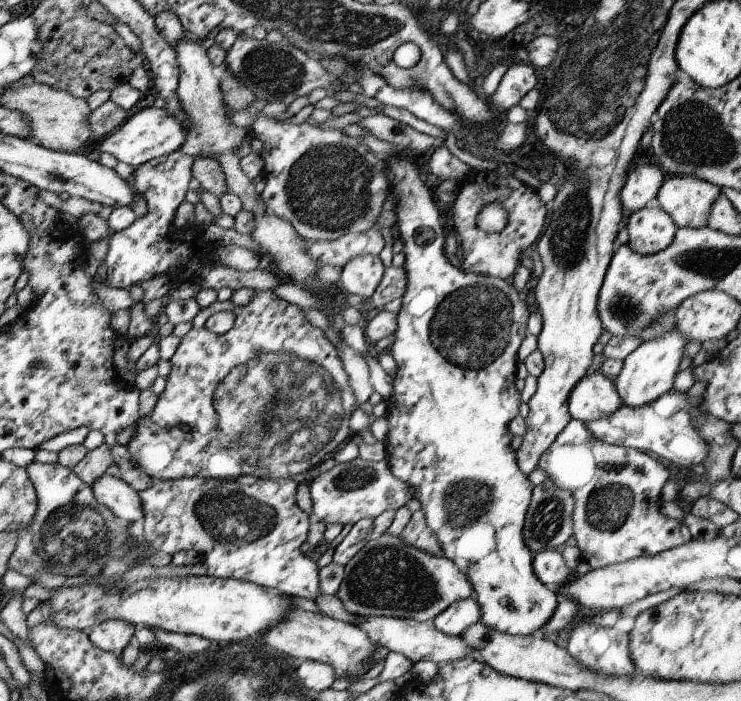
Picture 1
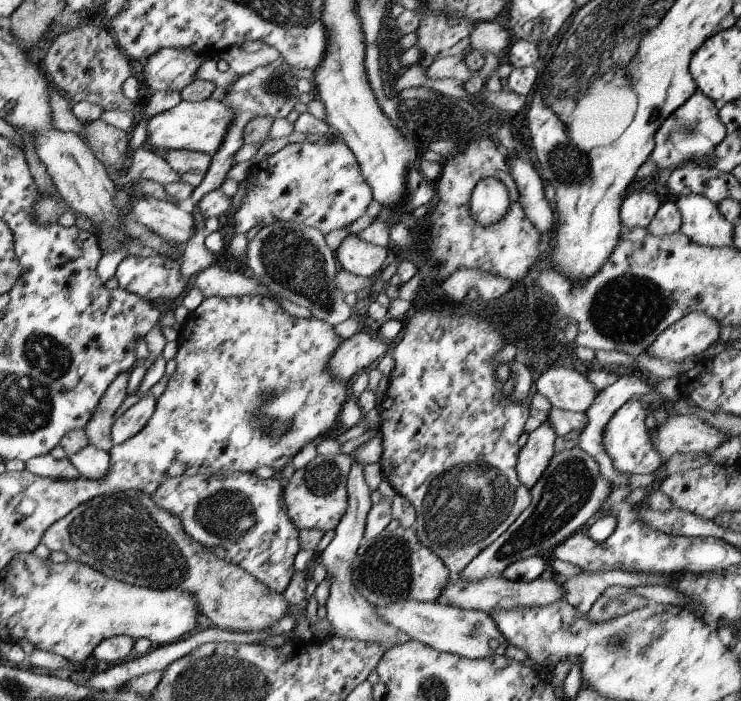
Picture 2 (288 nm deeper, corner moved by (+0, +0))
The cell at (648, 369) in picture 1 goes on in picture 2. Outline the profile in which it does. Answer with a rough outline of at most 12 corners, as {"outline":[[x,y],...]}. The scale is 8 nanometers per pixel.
{"outline":[[631,398],[603,428],[615,470],[651,476],[663,466]]}

